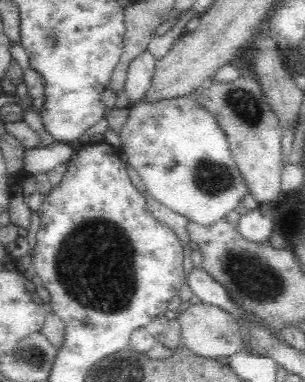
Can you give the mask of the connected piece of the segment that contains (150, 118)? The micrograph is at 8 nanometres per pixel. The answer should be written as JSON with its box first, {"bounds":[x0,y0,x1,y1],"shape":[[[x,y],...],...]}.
{"bounds":[119,94,250,226],"shape":[[[191,94],[174,98],[155,103],[139,100],[129,107],[128,120],[119,132],[121,142],[119,152],[126,155],[127,163],[136,169],[148,194],[158,203],[184,215],[189,221],[207,226],[216,223],[218,219],[234,210],[250,191],[232,157],[227,135],[214,120],[214,115],[194,101]]]}

